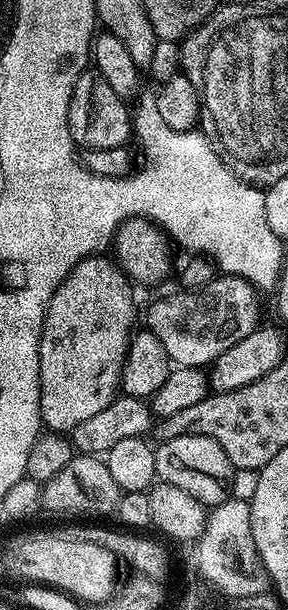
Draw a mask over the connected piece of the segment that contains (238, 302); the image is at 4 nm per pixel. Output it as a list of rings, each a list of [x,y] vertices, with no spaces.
[[[227,274],[217,275],[197,292],[177,291],[177,296],[164,296],[148,308],[147,331],[162,342],[173,365],[189,370],[211,366],[234,342],[242,342],[261,323],[257,289]]]

